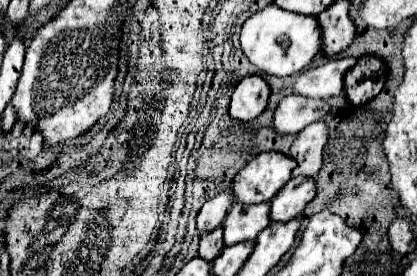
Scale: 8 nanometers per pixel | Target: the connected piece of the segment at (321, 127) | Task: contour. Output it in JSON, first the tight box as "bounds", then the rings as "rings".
{"bounds":[290,120,328,178],"rings":[[[324,120],[312,122],[302,132],[298,132],[290,148],[290,156],[296,158],[298,162],[292,176],[314,178],[322,168],[322,156],[324,156],[326,142],[328,142],[328,126],[324,124]]]}

